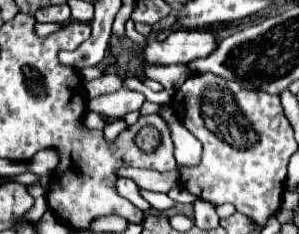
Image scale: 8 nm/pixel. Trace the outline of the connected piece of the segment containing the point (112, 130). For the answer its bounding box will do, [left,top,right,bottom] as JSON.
[104,120,126,142]

